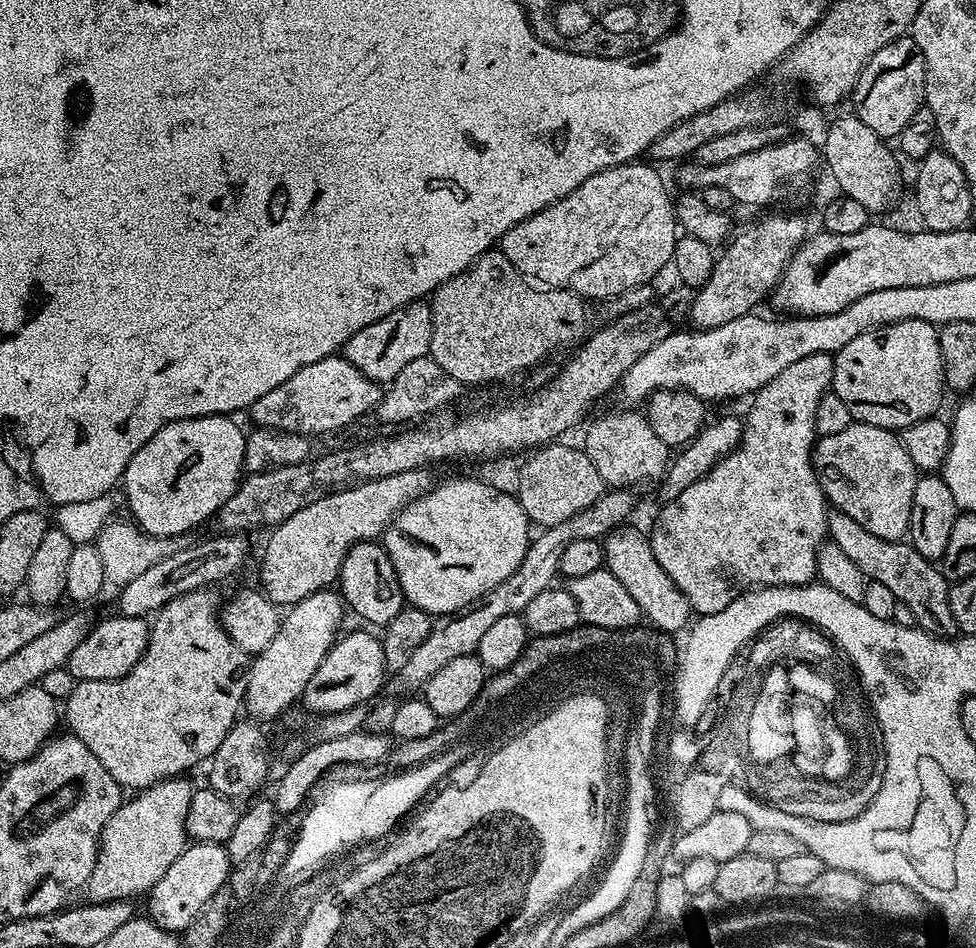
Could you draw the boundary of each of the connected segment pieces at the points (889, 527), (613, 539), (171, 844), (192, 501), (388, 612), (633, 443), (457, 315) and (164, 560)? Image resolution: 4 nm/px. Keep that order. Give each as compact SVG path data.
M853 422L838 434L817 439L814 463L825 501L835 511L850 514L858 526L866 526L883 540L907 537L918 469L893 429Z
M621 526L603 537L604 567L618 582L622 582L623 588L638 602L640 615L651 627L659 628L661 632L679 634L689 627L694 613L690 602L686 602L686 594L674 586L670 574L658 566L658 558L654 558L651 539L644 536L636 528Z
M173 778L171 780L160 780L149 788L141 788L135 793L133 800L125 799L113 811L112 817L104 821L104 829L98 838L96 849L96 865L88 874L86 892L87 899L93 904L110 902L111 900L132 900L136 896L143 897L170 870L170 862L178 858L186 847L189 839L188 831L184 829L184 819L190 810L194 784L188 778Z
M231 415L199 416L175 420L126 466L122 477L122 489L128 499L131 519L140 531L149 537L180 536L199 526L219 513L222 505L234 495L245 475L244 441L245 429L235 424Z
M364 541L353 544L343 559L338 577L338 590L345 605L366 622L387 627L406 606L404 591L397 580L397 572L390 562L388 552L377 541Z
M628 410L632 412L612 412L605 420L596 420L588 428L588 433L584 436L584 444L582 450L590 458L590 462L594 462L594 470L598 470L598 474L603 478L605 485L612 488L631 489L632 484L640 484L643 480L659 481L667 472L670 463L670 450L662 442L662 438L658 438L658 434L654 434L654 430L650 426L647 415L638 413L636 410Z
M499 250L485 252L471 268L466 269L465 272L458 273L454 278L450 278L447 282L441 284L432 293L430 303L432 305L432 347L430 356L436 360L439 366L442 366L443 370L446 370L446 373L450 374L451 378L456 378L458 382L465 386L486 384L490 380L504 380L507 376L512 376L515 372L522 371L523 368L532 368L539 360L546 359L551 352L556 352L559 348L569 347L568 349L571 349L573 346L579 345L590 332L590 327L588 328L588 312L584 309L585 301L581 297L565 288L549 288L529 282L525 277L521 276L519 270Z
M239 532L219 534L210 540L204 540L193 548L184 548L181 552L172 552L169 556L162 555L146 570L142 570L138 578L119 589L119 615L151 617L160 611L176 596L184 596L187 592L207 589L208 584L216 584L232 575L248 556L247 535Z

